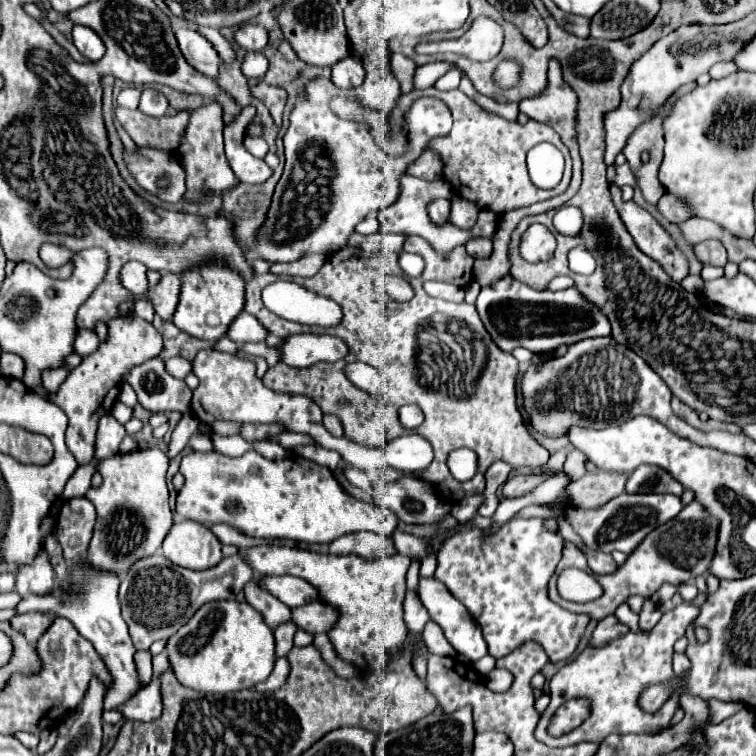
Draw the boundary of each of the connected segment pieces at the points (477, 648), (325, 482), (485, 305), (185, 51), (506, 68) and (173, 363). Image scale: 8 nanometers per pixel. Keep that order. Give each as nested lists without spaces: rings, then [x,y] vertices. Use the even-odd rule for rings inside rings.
[[[420,577],[420,581],[418,581],[418,597],[420,597],[422,605],[428,609],[430,619],[440,625],[440,629],[444,631],[448,643],[460,655],[468,657],[472,663],[478,661],[478,659],[482,659],[484,655],[488,655],[488,647],[486,647],[486,641],[482,637],[482,631],[480,631],[478,623],[468,615],[466,607],[450,595],[450,591],[444,587],[444,583],[440,583],[436,577],[426,577],[426,579]]]
[[[192,451],[182,457],[180,473],[186,479],[182,491],[176,497],[176,513],[180,517],[194,519],[200,523],[226,523],[226,525],[236,527],[248,537],[294,539],[294,541],[304,541],[304,543],[330,543],[340,535],[356,533],[356,531],[374,531],[374,533],[392,537],[392,531],[398,525],[398,519],[392,511],[354,499],[342,489],[342,485],[336,481],[334,473],[328,471],[328,467],[308,463],[306,459],[290,457],[282,461],[268,461],[256,455],[256,451],[248,451],[242,457],[228,457],[228,455],[216,457],[216,453]]]
[[[510,275],[480,291],[476,299],[476,311],[494,343],[508,353],[516,347],[528,345],[546,345],[546,353],[550,353],[560,345],[572,345],[588,337],[612,335],[606,313],[598,305],[584,299],[576,287],[564,291],[536,291],[516,283],[516,279]]]
[[[180,27],[174,33],[176,33],[176,39],[178,39],[184,59],[196,71],[208,75],[210,79],[216,79],[220,57],[214,51],[214,47],[200,33],[196,33],[192,27]]]
[[[504,61],[504,63],[500,63],[498,69],[496,69],[496,73],[494,73],[496,83],[502,85],[502,87],[512,87],[512,85],[516,85],[516,83],[518,83],[518,73],[520,73],[518,69],[520,69],[520,67],[518,67],[518,63],[514,63],[514,61]]]
[[[172,357],[166,361],[166,371],[176,379],[184,379],[192,371],[192,363],[182,357]]]

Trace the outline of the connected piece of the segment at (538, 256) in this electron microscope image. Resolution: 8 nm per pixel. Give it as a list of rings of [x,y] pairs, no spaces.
[[[541,224],[531,225],[522,235],[519,252],[523,259],[531,263],[549,260],[556,249],[556,239]]]

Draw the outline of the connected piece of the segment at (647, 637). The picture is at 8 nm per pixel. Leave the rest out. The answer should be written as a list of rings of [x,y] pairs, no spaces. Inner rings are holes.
[[[668,611],[662,615],[660,623],[652,631],[646,631],[646,633],[628,631],[622,639],[616,639],[600,649],[588,647],[576,659],[562,665],[548,683],[552,701],[540,717],[540,723],[536,727],[536,739],[548,747],[568,747],[568,745],[576,745],[580,741],[602,743],[604,737],[608,737],[612,733],[620,733],[620,735],[624,735],[624,733],[658,733],[664,727],[668,727],[668,723],[678,707],[678,697],[672,697],[658,713],[650,715],[638,707],[638,695],[646,685],[668,681],[674,675],[674,671],[672,671],[674,641],[678,637],[682,637],[684,631],[686,631],[684,617],[678,611]],[[580,697],[590,701],[590,717],[578,729],[574,729],[566,735],[560,735],[560,737],[548,735],[548,723],[550,723],[554,711],[560,705],[564,705],[566,701],[580,699]]]

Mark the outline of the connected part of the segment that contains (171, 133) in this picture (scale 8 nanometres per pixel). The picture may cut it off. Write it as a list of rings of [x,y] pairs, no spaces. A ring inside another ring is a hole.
[[[116,109],[116,117],[136,145],[156,147],[164,151],[174,151],[176,143],[180,143],[180,135],[188,125],[188,111],[178,111],[174,115],[164,115],[160,119],[148,117],[140,111]]]

